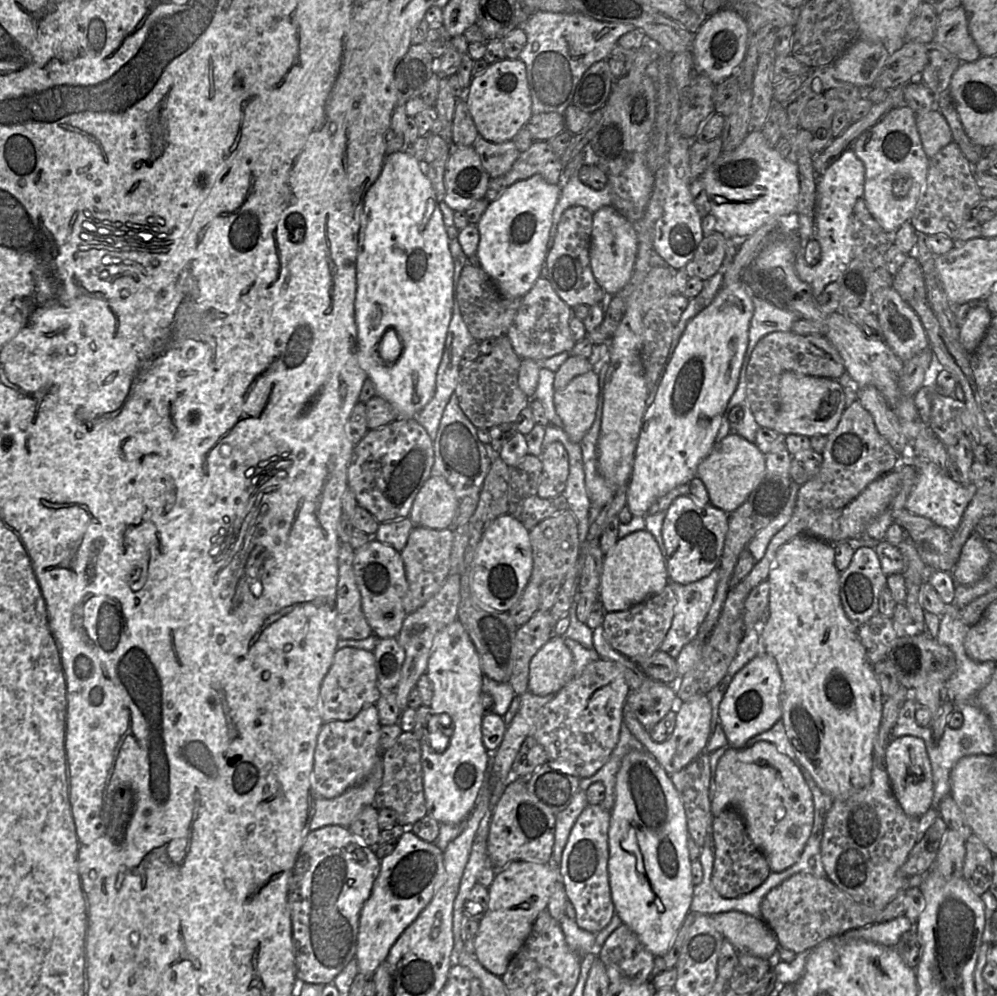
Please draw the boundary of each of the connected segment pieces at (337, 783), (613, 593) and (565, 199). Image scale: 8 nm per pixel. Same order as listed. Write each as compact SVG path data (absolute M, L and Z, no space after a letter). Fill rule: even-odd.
M376 704L364 707L352 720L332 720L323 724L317 739L312 771L315 796L333 799L369 776L382 755L380 727Z
M637 530L618 539L604 557L599 599L606 612L622 611L660 593L669 584L666 563L653 535Z
M580 167L569 171L569 178L562 186L560 197L553 211L553 222L550 229L550 236L547 243L547 254L554 244L557 225L563 212L571 206L583 206L590 212L595 213L603 206L611 205L611 185L607 179L607 184L601 190L595 190L580 181L578 171Z

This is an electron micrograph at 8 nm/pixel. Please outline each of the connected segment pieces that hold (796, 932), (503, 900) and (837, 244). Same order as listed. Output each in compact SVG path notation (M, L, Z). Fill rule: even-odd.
M800 872L772 888L763 898L760 911L761 918L774 932L778 944L799 954L848 930L894 919L904 914L904 903L905 891L902 891L883 909L875 909L855 902L827 878Z
M513 861L498 869L488 888L488 909L479 921L475 939L475 956L487 971L498 977L505 974L511 959L530 934L538 915L547 909L558 879L559 867L552 862Z
M849 148L820 176L817 176L817 197L815 206L815 236L821 248L821 259L815 266L809 266L803 254L803 246L798 248L795 270L799 278L812 288L817 298L825 287L840 279L853 258L852 213L865 190L865 166Z

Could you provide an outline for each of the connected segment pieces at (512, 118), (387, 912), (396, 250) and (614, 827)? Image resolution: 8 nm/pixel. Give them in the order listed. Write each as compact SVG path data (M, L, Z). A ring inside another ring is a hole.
M519 58L490 64L482 75L472 79L465 100L482 138L495 144L511 141L533 115L525 64Z
M407 829L393 852L381 859L380 872L360 912L355 955L359 973L372 979L391 947L440 888L444 872L443 851L434 842L426 842Z
M409 151L396 152L386 155L380 173L368 189L363 208L363 227L360 239L359 259L357 262L356 294L355 294L355 322L358 336L358 359L362 369L375 385L377 395L387 400L397 411L399 418L416 418L417 414L427 405L435 393L436 372L440 363L447 329L452 316L453 307L453 276L454 263L449 249L442 214L436 199L436 194L431 182L424 172L424 165L419 162ZM391 330L399 332L402 342L402 351L384 361L380 356L379 344L386 332Z
M646 750L629 751L616 775L615 802L608 831L609 885L615 913L655 957L665 955L671 947L671 940L690 912L694 890L686 814L670 775Z

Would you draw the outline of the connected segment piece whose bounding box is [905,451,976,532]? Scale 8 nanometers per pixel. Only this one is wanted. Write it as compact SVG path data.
M908 451L906 461L917 468L918 481L906 501L905 508L916 516L932 520L946 528L949 532L955 532L960 526L962 516L968 504L976 493L975 486L962 486L933 463L924 458L914 457L910 451Z

